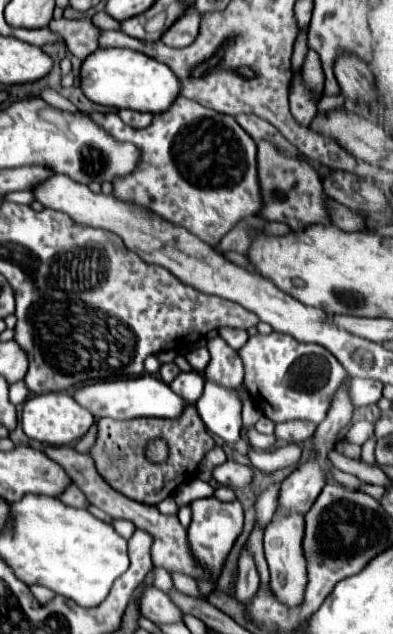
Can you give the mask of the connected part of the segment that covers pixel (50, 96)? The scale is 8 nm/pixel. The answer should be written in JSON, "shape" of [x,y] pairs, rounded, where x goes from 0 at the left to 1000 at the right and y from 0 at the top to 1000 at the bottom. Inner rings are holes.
{"shape":[[[112,140],[104,147],[104,155],[127,167],[140,167],[155,174],[181,174],[181,177],[196,174],[176,158],[158,153],[135,140]]]}

